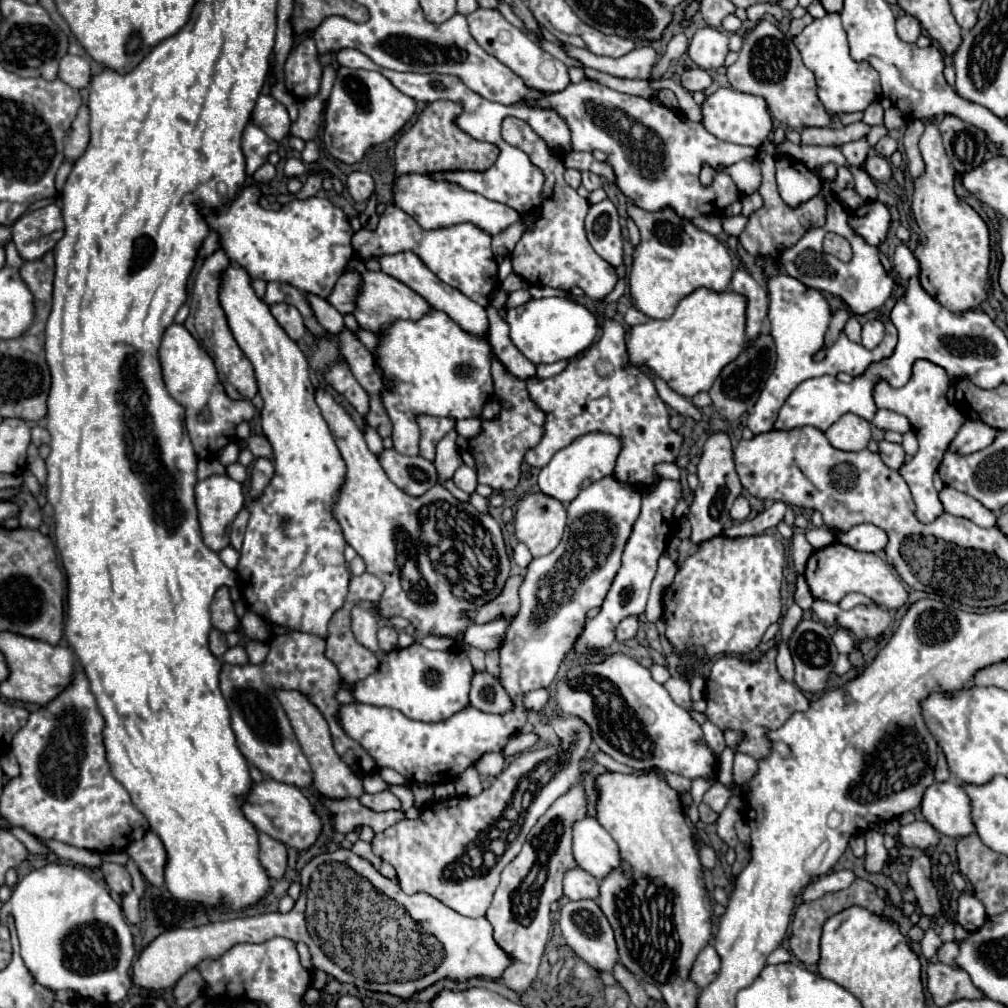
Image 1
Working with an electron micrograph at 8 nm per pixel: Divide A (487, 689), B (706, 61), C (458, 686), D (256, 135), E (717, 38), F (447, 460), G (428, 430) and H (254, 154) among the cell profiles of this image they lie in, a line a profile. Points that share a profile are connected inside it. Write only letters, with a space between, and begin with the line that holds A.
A
B E
C
D H
F
G

